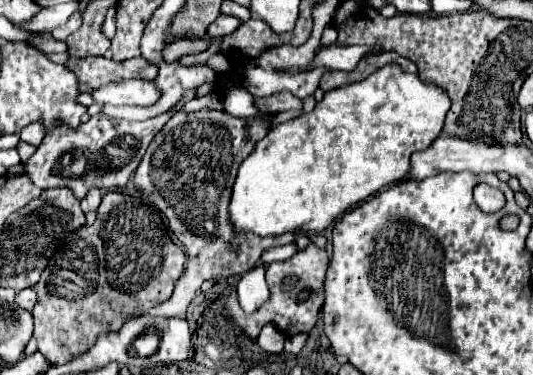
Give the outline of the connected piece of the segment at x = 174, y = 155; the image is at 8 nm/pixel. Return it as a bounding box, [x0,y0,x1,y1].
[134,109,296,319]

